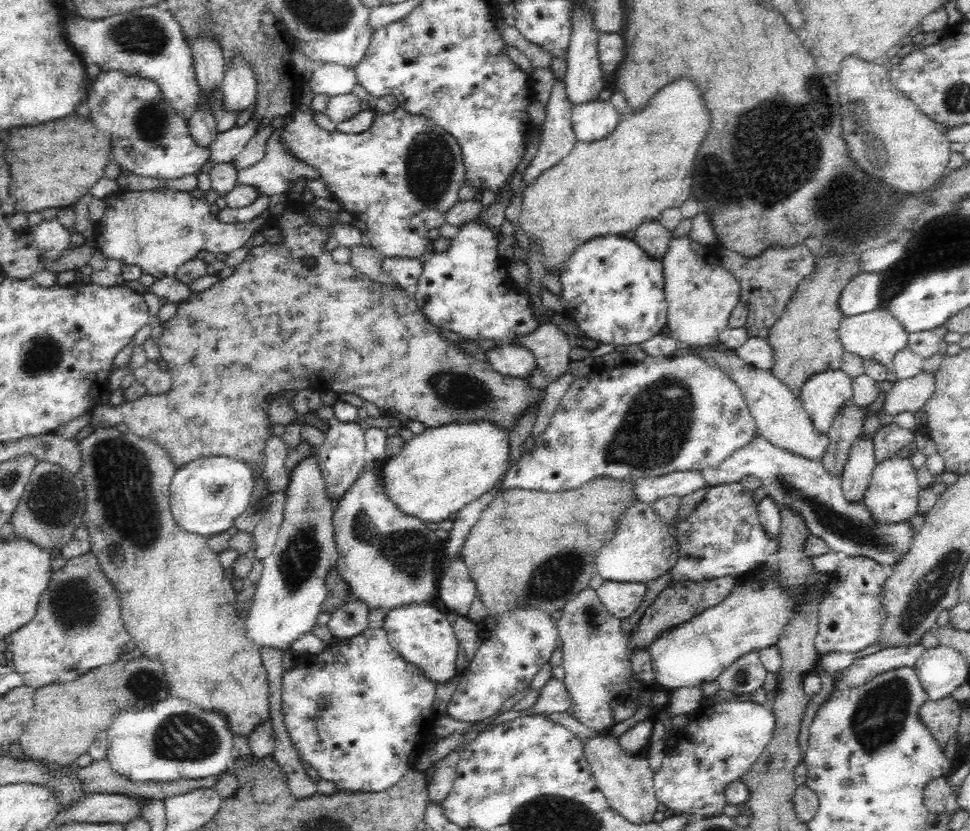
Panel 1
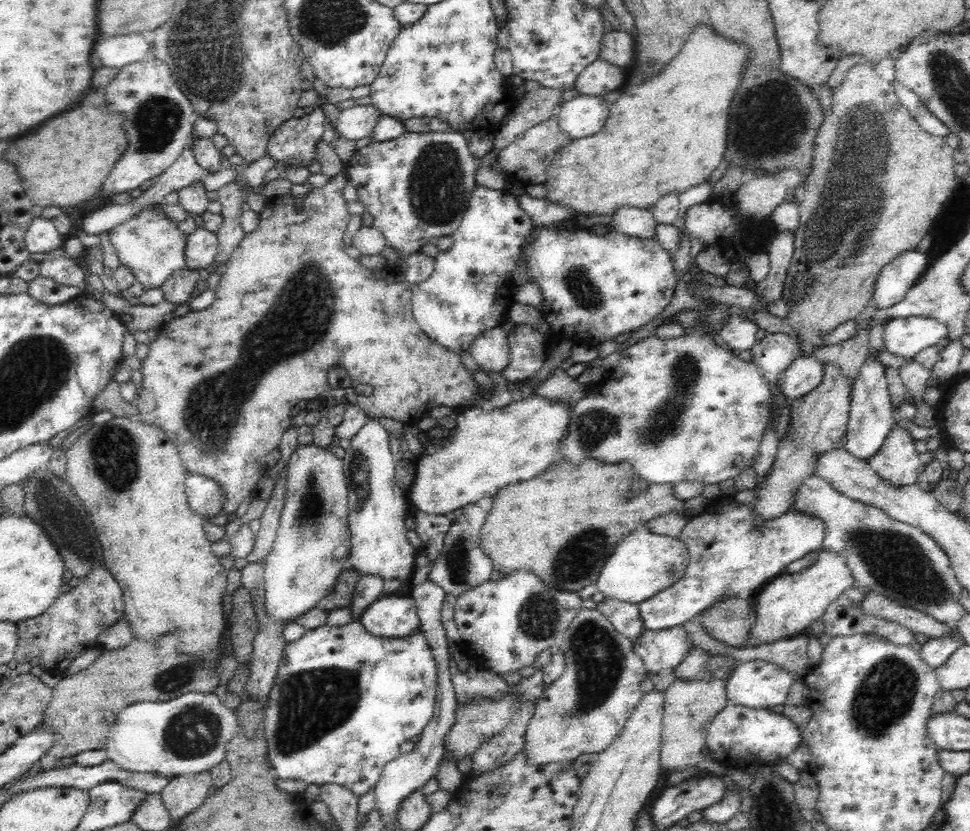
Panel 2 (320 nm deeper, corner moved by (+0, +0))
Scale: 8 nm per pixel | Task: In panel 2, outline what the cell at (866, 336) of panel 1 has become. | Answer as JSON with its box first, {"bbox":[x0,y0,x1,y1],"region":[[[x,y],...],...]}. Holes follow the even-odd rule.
{"bbox":[882,316,948,360],"region":[[[926,316],[890,319],[882,331],[883,350],[906,360],[914,359],[924,348],[948,337],[946,324]]]}

